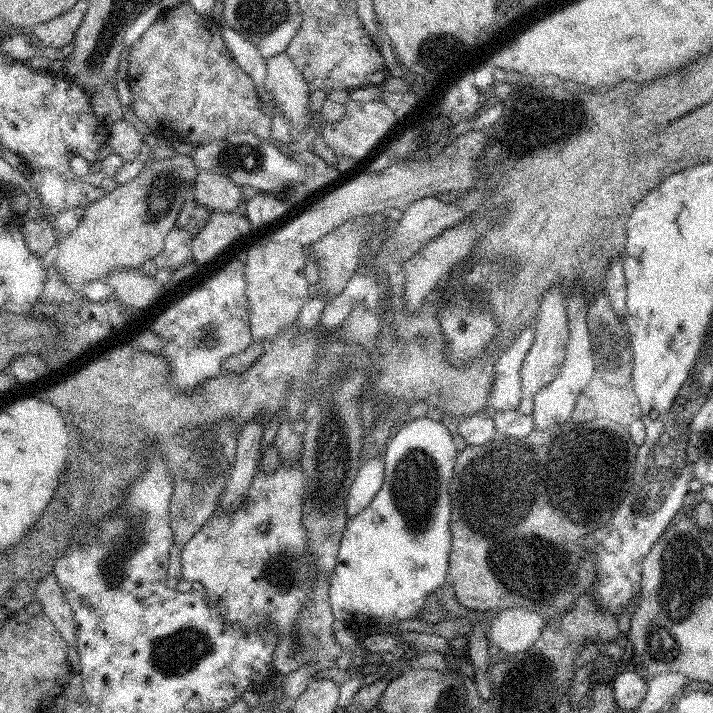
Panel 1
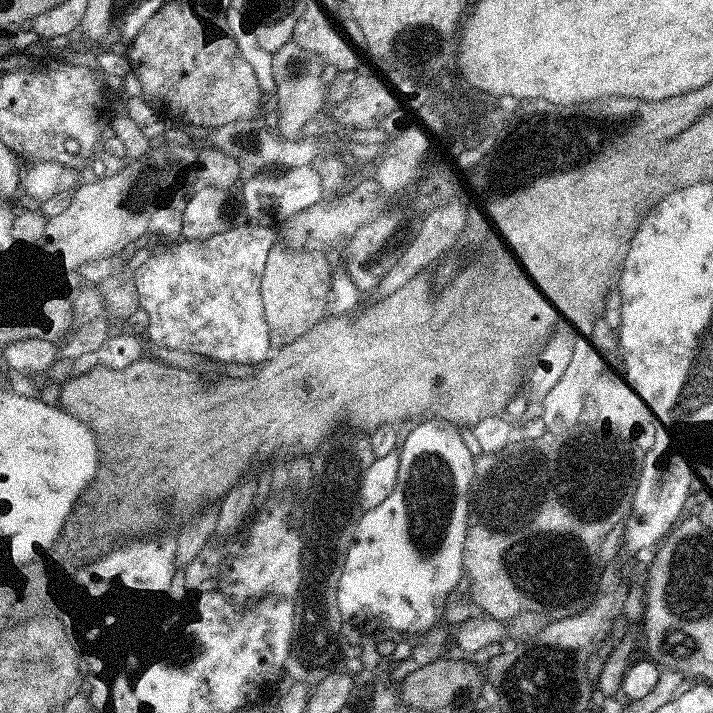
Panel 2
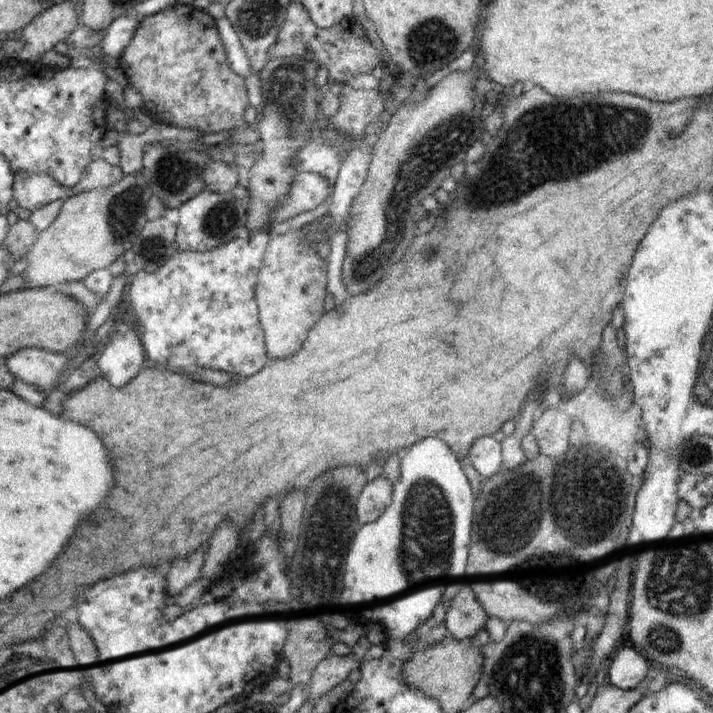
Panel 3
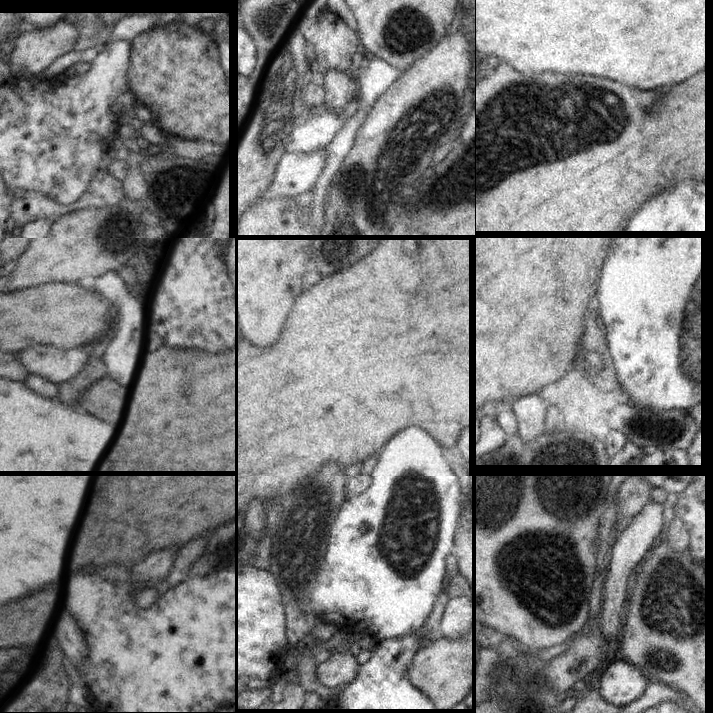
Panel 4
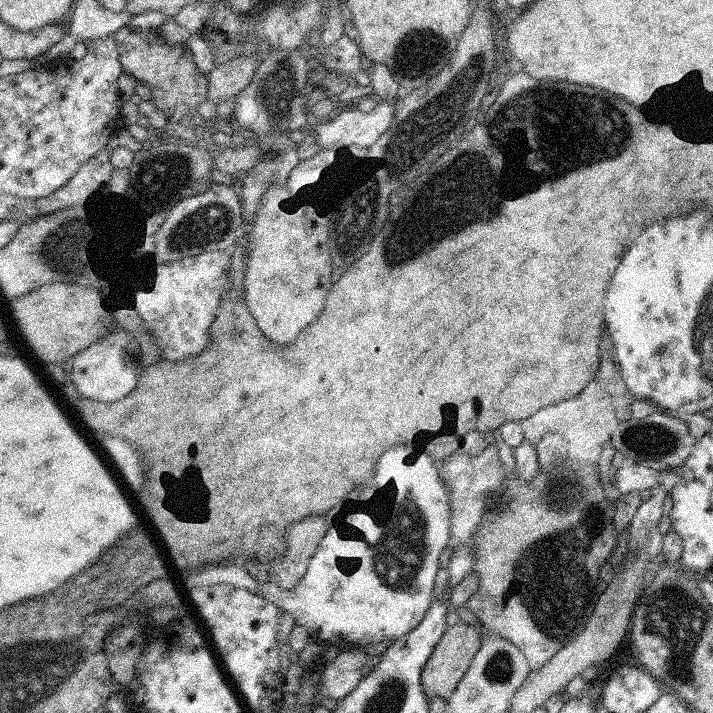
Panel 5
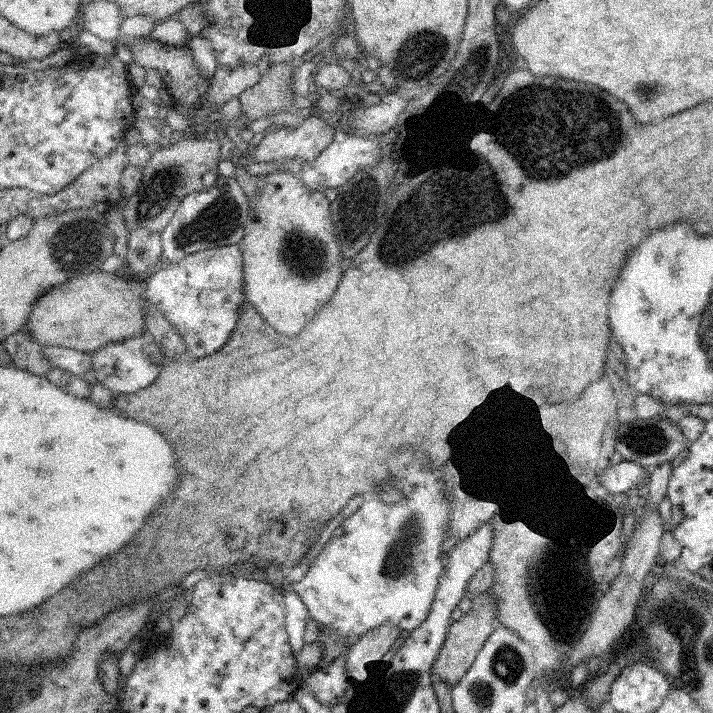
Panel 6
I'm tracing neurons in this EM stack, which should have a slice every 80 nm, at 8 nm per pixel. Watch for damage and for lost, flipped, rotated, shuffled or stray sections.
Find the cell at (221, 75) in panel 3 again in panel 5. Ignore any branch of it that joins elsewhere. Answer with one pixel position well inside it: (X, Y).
(177, 86)

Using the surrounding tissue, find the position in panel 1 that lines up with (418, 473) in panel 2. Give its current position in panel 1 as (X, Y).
(406, 472)

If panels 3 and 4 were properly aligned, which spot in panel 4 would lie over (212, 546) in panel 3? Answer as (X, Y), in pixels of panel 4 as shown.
(196, 528)

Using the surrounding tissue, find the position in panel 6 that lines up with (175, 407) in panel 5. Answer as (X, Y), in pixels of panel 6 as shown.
(190, 400)

